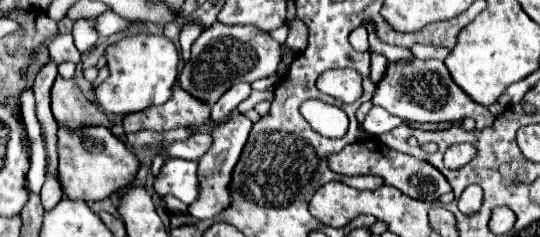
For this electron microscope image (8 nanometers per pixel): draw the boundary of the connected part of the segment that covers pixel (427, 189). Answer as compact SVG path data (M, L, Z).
M362 139L362 141L346 145L340 153L330 153L328 155L328 167L336 173L342 173L342 175L376 175L376 177L382 177L382 181L386 185L392 185L392 187L400 189L404 195L418 199L418 201L438 201L440 195L452 191L450 183L446 181L446 177L436 167L432 167L430 163L420 161L412 155L392 151L386 145L380 145L376 139Z

